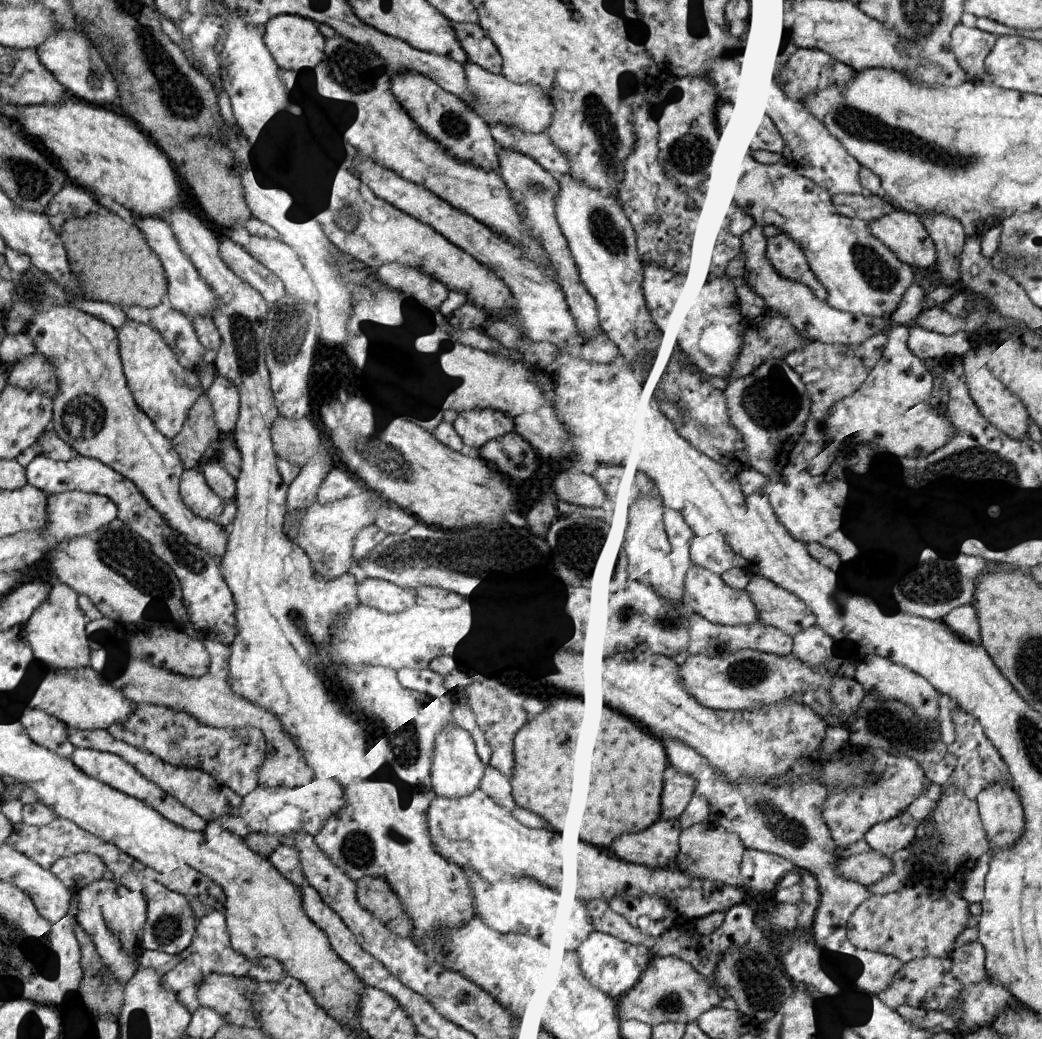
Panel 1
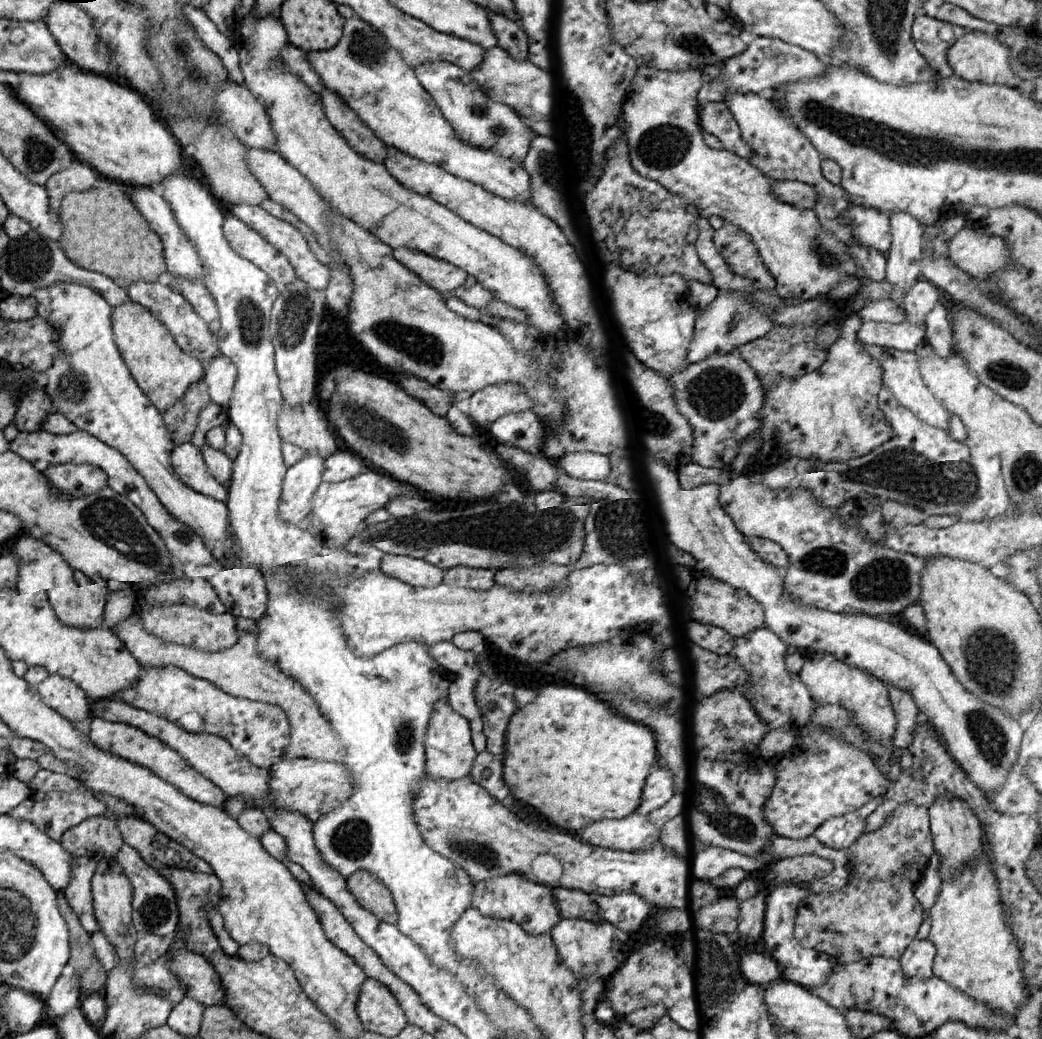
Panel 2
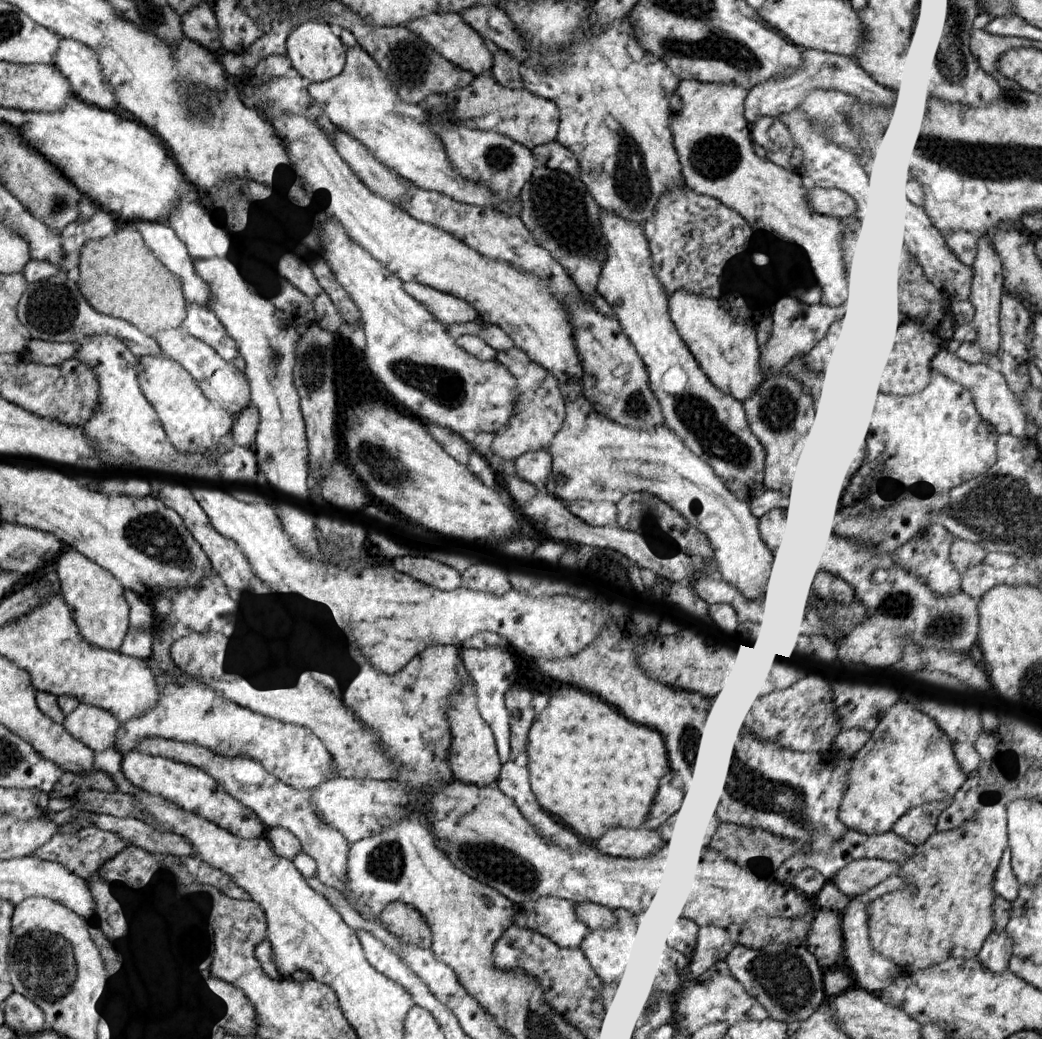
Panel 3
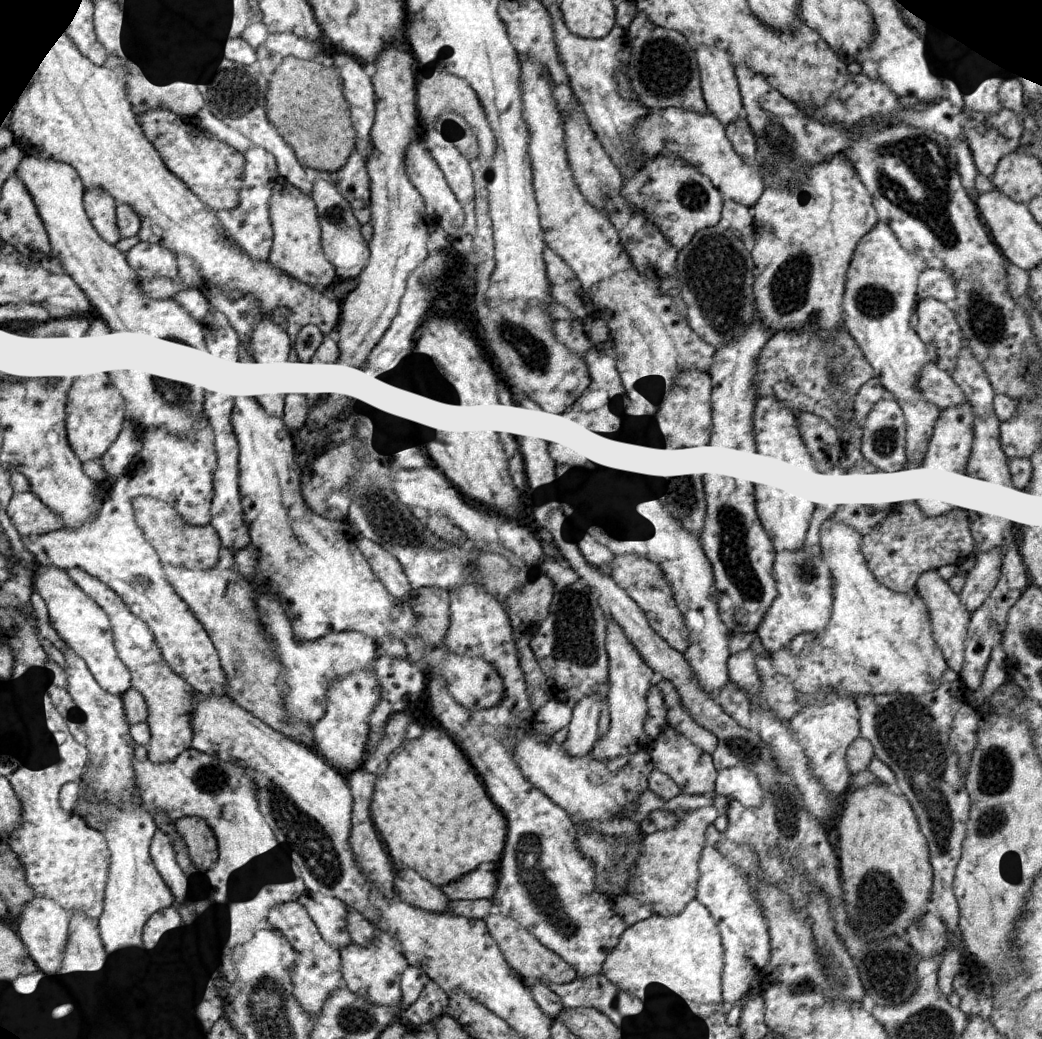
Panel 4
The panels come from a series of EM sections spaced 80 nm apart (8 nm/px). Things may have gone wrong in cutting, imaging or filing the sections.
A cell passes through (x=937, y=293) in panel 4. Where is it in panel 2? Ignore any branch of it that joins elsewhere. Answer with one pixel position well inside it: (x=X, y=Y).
(x=767, y=63)

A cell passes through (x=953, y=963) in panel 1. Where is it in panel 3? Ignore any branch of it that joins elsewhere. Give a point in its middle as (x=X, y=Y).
(x=995, y=953)

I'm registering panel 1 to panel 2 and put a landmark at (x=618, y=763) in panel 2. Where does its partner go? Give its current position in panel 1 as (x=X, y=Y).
(x=633, y=774)

